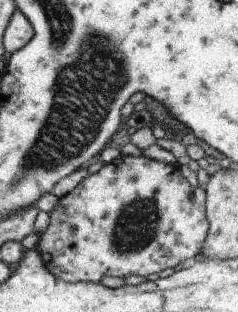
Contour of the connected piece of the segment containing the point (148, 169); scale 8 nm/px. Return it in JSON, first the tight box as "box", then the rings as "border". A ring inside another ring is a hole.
{"box":[36,156,208,284],"border":[[[120,156],[103,164],[95,174],[83,179],[69,194],[57,200],[49,212],[49,224],[39,235],[36,252],[47,272],[66,282],[98,284],[103,276],[125,278],[162,272],[199,253],[208,232],[205,213],[206,192],[189,186],[176,164],[164,164],[137,157]]]}

